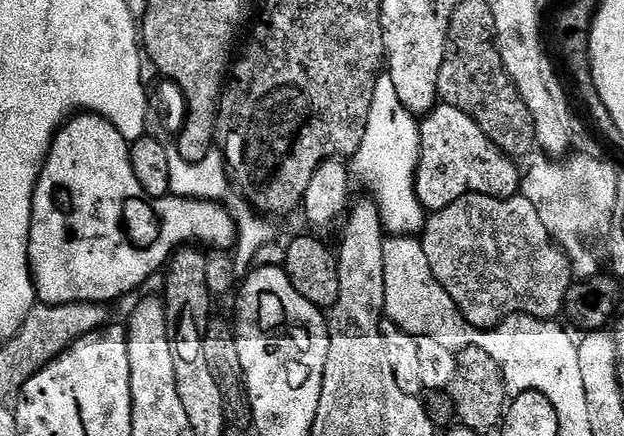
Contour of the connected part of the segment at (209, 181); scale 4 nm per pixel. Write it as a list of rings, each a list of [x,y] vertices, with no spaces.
[[[213,151],[198,165],[193,167],[174,167],[170,170],[170,193],[180,197],[192,197],[199,201],[216,201],[226,206],[232,216],[234,223],[238,226],[238,235],[240,238],[240,249],[242,245],[242,261],[246,265],[253,266],[254,260],[258,257],[258,252],[269,243],[274,237],[274,229],[269,225],[271,222],[265,216],[259,214],[253,205],[249,205],[243,198],[241,193],[230,184],[230,175],[226,167],[226,158],[221,152]]]

